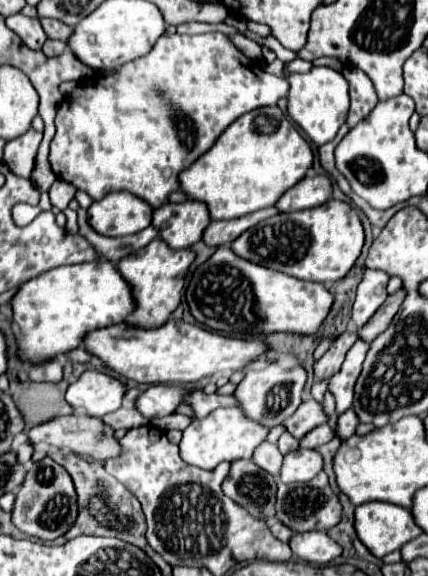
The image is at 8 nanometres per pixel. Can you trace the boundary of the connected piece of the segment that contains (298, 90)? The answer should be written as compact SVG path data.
M313 68L307 74L289 74L289 96L287 96L287 112L295 124L315 142L323 146L331 142L337 130L345 124L349 112L349 86L341 72L333 68Z

